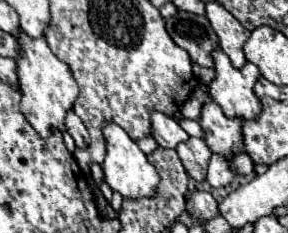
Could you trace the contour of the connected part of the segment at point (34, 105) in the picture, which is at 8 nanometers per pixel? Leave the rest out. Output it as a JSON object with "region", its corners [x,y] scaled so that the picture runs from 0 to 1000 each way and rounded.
{"region":[[[80,137],[59,155],[73,189],[73,240],[59,249],[66,283],[66,361],[73,361],[73,481],[87,506],[108,524],[108,541],[128,558],[128,575],[163,601],[191,567],[233,567],[226,541],[226,498],[253,464],[267,412],[274,412],[274,369],[233,283],[191,249],[191,232],[170,215],[163,180],[149,163],[94,163]]]}

